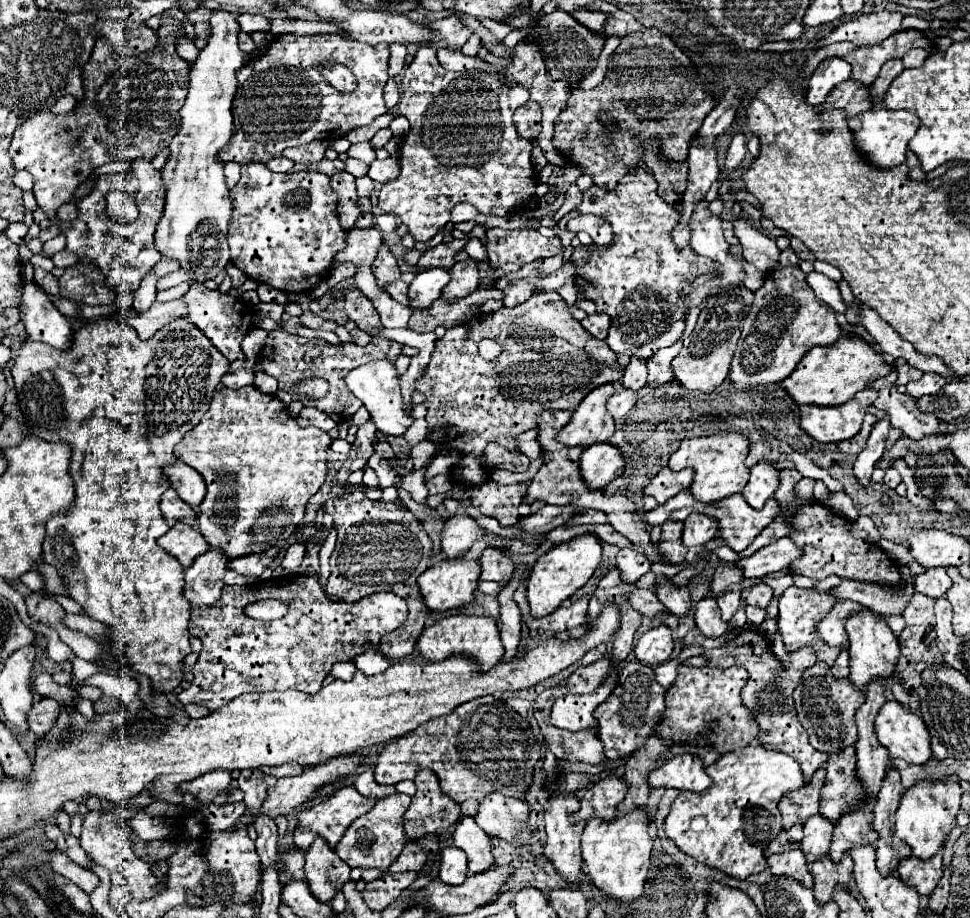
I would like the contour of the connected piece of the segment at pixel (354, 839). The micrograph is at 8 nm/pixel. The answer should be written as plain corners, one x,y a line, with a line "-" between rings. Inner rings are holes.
394,793
390,797
378,799
368,813
354,819
354,823
346,829
346,833
342,835
342,841
334,847
338,857
344,859
344,863
348,863
350,867
362,867
362,869
376,867
376,869
388,871
388,867
398,859
400,851
406,845
402,815
408,805
410,805
410,797
404,793

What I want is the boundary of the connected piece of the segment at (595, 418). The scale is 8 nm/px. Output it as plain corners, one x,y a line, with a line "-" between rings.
604,383
590,391
574,409
568,425
558,433
558,441
566,447
592,445
610,441
614,435
614,419
608,415
606,401
614,395
614,385

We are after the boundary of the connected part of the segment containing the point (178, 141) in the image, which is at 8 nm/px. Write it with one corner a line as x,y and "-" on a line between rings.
212,11
212,33
206,47
190,69
190,85
184,107
180,109
182,125
178,135
172,137
170,157
160,169
162,185
166,191
164,213
156,227
156,249
170,259
178,259
186,271
194,275
194,281
214,279
228,263
228,221
232,217
230,189
224,177
224,163
220,161
220,149
230,141
232,123
232,99
236,93
236,69
246,61
246,53
238,47
238,21
234,13

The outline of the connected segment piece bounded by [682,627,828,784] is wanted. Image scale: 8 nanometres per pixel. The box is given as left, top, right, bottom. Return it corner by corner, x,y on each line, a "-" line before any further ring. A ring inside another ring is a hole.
690,629
688,635
684,637
682,645
700,645
702,647
702,657
706,657
708,667
714,667
714,663
736,663
742,665
748,671
748,683
742,689
742,703
744,707
750,709
750,713
754,715
754,719
758,721
760,733
758,739
762,743
764,749
772,749
772,751
780,751
786,753
790,757
794,757
800,765
802,765
802,773
805,784
812,779
814,771
820,769
824,765
824,761
828,759
826,753
816,751
810,741
806,731
802,729
796,711
794,711
794,701
792,701
792,691
796,689
796,685
800,683
800,677
804,673
806,667
816,663
816,653
814,647
800,647
798,651
790,651
790,665
784,665
782,659
778,659
772,653
770,641
758,631
758,629
732,629
730,633
722,635
720,639
708,639
704,635
694,635
700,633
698,629

